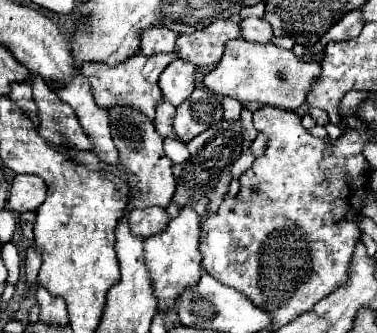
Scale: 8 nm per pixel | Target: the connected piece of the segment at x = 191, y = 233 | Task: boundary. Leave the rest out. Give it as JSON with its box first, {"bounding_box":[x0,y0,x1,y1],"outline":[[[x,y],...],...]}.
{"bounding_box":[145,205,201,309],"outline":[[[189,205],[179,209],[179,215],[169,221],[165,231],[145,239],[145,263],[153,277],[153,291],[157,295],[159,309],[173,307],[179,293],[185,287],[191,287],[199,281],[201,255],[197,245],[199,245],[199,215]]]}

